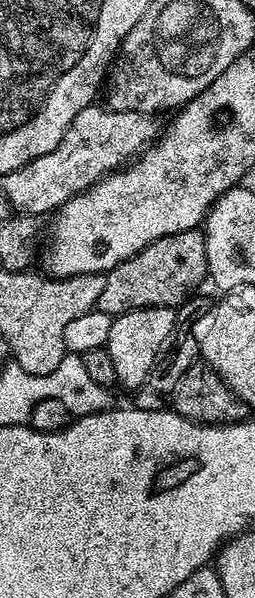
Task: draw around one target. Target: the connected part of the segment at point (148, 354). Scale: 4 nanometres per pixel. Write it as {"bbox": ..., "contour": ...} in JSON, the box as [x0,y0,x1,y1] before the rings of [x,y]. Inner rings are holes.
{"bbox":[106,306,177,392],"contour":[[[151,306],[113,317],[110,340],[106,348],[110,352],[110,361],[114,363],[116,381],[121,387],[124,385],[128,392],[135,392],[146,380],[146,376],[150,376],[150,372],[155,368],[165,349],[163,346],[167,342],[169,345],[170,339],[173,337],[177,327],[176,316],[177,311],[173,307]]]}

